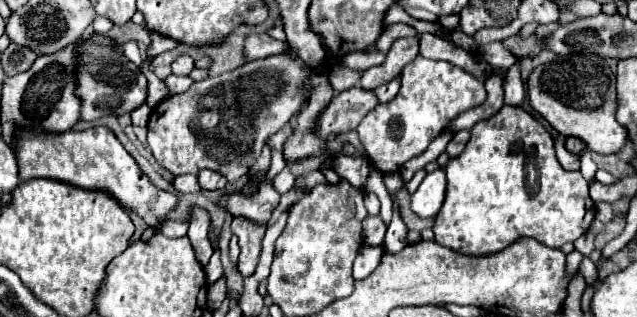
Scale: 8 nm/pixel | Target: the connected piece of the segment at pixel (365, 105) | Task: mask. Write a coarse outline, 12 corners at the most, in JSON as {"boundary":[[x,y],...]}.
{"boundary":[[350,87],[324,107],[316,133],[354,131],[378,105],[374,91]]}

